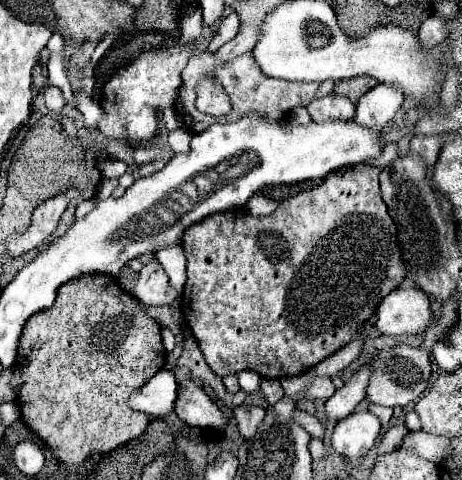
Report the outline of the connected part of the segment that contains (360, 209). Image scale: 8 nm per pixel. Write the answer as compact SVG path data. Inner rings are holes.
M349 166L329 172L321 186L283 200L269 216L247 216L241 210L209 216L183 236L187 282L180 309L201 344L205 362L217 376L253 370L261 378L281 380L311 370L349 344L363 330L375 308L405 280L399 258L397 228L379 192L377 166Z

